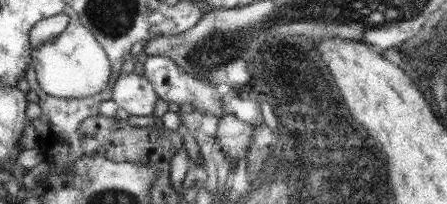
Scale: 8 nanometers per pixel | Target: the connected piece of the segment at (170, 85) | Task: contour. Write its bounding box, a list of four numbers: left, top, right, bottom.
[143,56,223,120]

